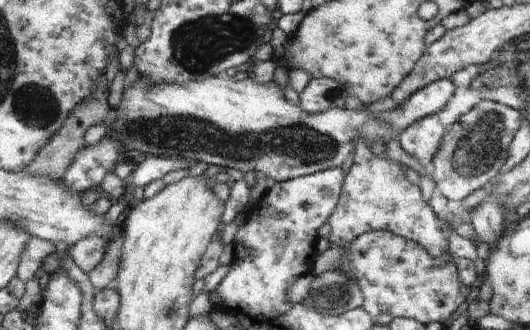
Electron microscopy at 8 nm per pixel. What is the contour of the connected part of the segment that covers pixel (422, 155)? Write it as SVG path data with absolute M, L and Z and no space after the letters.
M430 115L403 130L398 142L408 156L429 167L446 131L441 120L436 115Z

